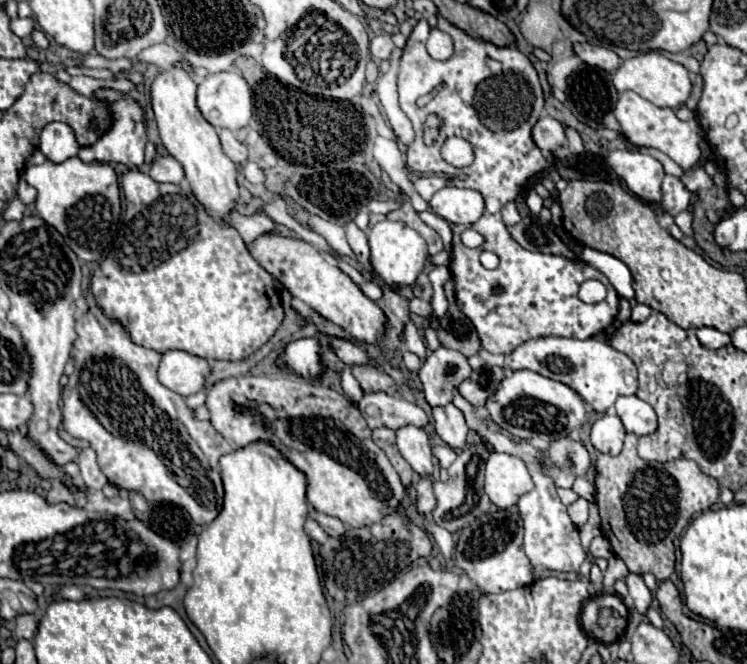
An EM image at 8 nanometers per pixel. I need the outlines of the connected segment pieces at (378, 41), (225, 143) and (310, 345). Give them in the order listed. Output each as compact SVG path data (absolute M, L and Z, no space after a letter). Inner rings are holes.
M378 34L370 40L370 52L372 52L374 60L388 62L392 56L392 50L394 50L394 42L392 42L390 34Z
M220 130L218 134L220 134L220 142L222 142L222 148L224 148L226 156L236 164L244 164L246 156L248 156L246 146L242 142L238 142L236 136L230 130Z
M314 337L302 338L302 340L290 342L278 362L290 366L294 372L298 372L302 376L308 376L308 368L310 368L310 376L318 378L322 374L320 353L319 342L316 342ZM314 352L318 354L316 358L314 358Z

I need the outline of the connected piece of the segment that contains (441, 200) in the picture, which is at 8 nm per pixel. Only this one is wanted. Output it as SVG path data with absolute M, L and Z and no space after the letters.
M446 186L432 196L430 208L452 224L474 224L484 212L484 198L476 190Z

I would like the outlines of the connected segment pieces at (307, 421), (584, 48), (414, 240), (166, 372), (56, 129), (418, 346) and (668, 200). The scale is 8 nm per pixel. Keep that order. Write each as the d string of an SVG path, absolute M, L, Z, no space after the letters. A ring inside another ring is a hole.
M240 376L240 378L228 378L228 380L222 380L222 382L216 382L216 384L210 388L210 392L208 392L208 396L206 396L206 408L210 410L210 422L212 422L212 426L214 426L234 448L246 448L248 444L252 444L252 442L256 442L256 440L264 440L264 442L272 444L290 464L294 464L294 466L306 476L306 500L308 500L308 504L312 504L312 506L314 506L318 512L322 512L322 514L328 514L328 516L334 516L334 518L342 520L346 526L368 526L368 524L374 524L374 522L378 522L382 516L394 512L394 510L400 506L400 502L406 498L406 488L402 486L402 482L400 482L396 470L392 468L388 456L372 442L372 438L370 438L370 428L368 428L366 420L362 418L358 406L356 406L354 402L350 402L346 396L334 392L334 390L328 388L328 386L322 386L322 384L318 384L318 382L306 382L306 380L302 380L302 378L268 378L268 376ZM270 396L274 396L276 402L270 402Z
M576 43L574 44L574 52L588 66L598 66L606 72L616 70L620 66L620 58L614 54L609 44Z
M382 220L378 224L374 224L368 232L368 242L370 242L370 262L374 272L384 280L384 284L388 286L398 286L398 288L406 288L412 286L412 282L416 282L416 276L424 270L426 264L426 242L424 238L408 228L402 222L390 222L390 220Z
M170 350L162 354L158 378L172 392L178 392L180 396L190 396L204 390L204 382L210 372L212 366L208 360L182 350Z
M64 122L46 124L44 130L40 132L38 148L52 162L64 162L66 158L72 158L80 152L80 144L76 144L72 128L68 128L68 124Z
M408 322L408 326L406 326L406 340L404 340L404 344L406 344L406 350L416 354L418 358L424 358L428 354L426 346L424 346L424 342L420 338L418 328L412 322Z
M666 176L662 182L662 206L670 216L680 214L688 208L690 190L676 176Z

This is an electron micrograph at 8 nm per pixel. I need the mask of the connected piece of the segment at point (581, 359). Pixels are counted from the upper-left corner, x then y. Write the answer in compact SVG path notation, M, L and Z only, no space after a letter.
M538 338L528 340L526 344L518 346L512 354L506 356L506 364L512 370L532 370L546 378L564 382L570 386L578 396L594 410L594 412L606 412L614 406L618 396L630 396L638 390L638 374L634 362L614 350L608 340L600 338L588 338L588 340L576 340L576 338Z

